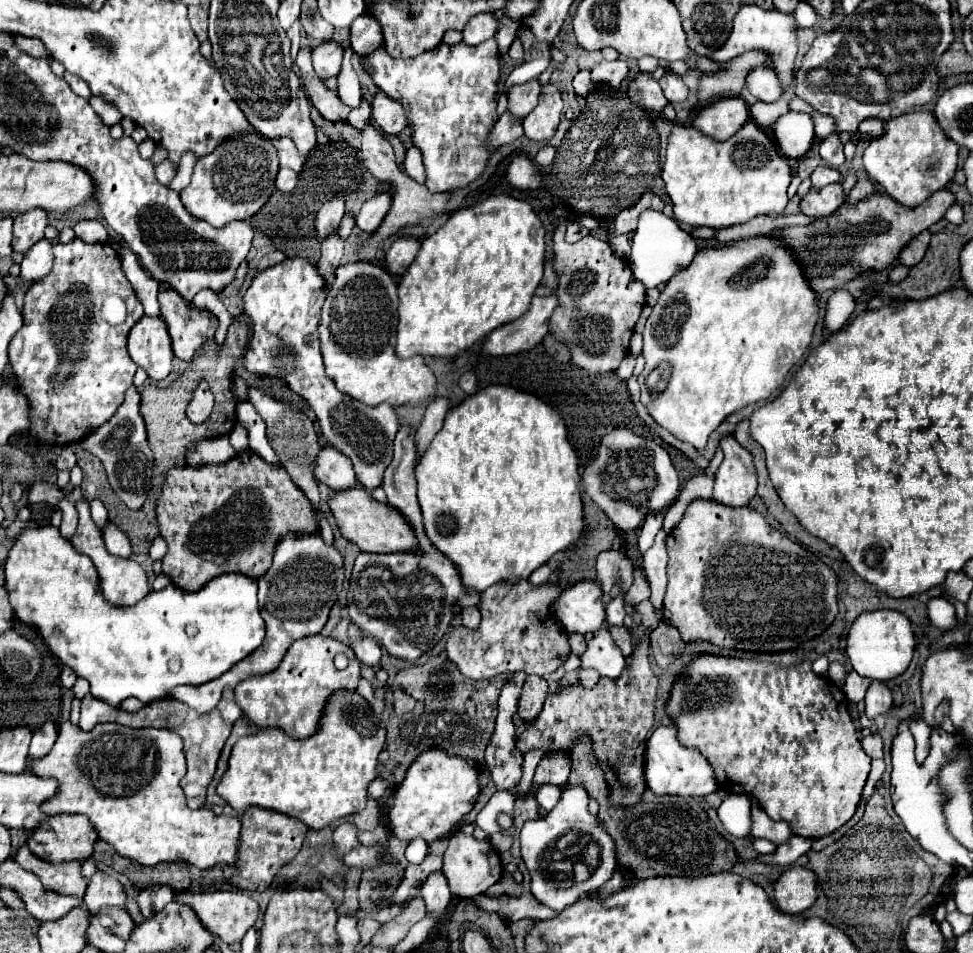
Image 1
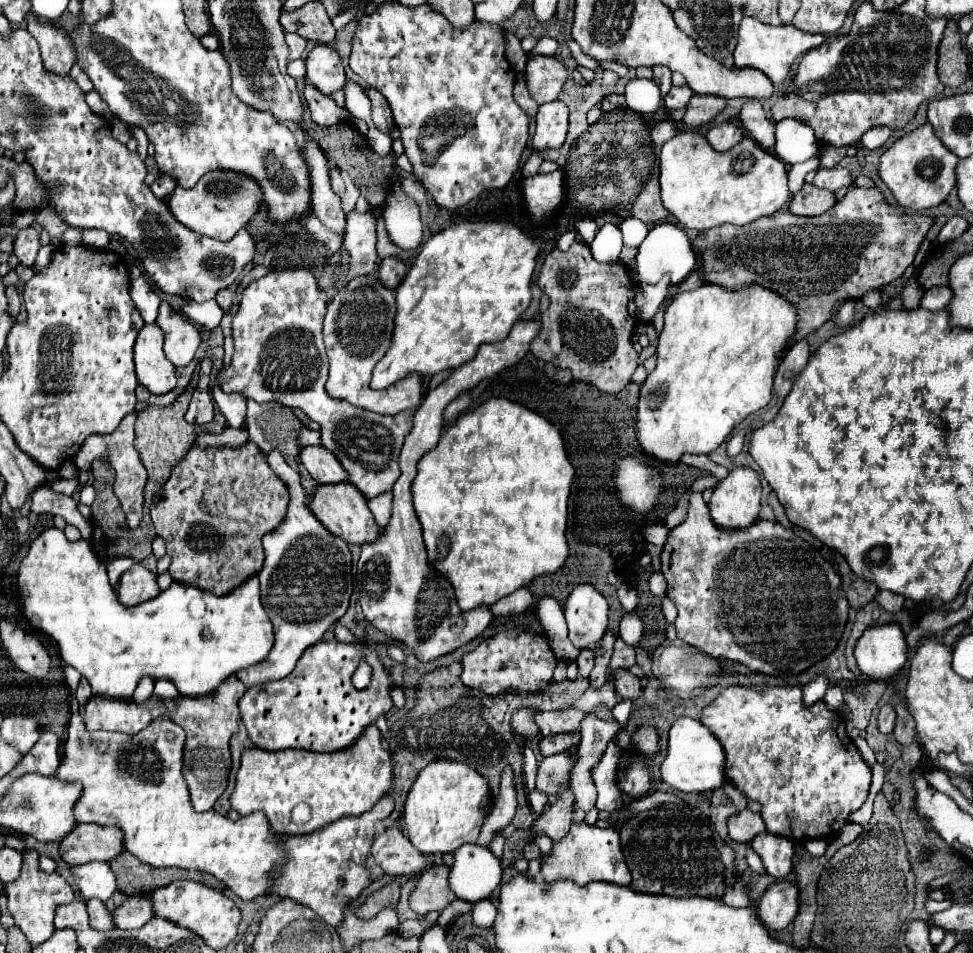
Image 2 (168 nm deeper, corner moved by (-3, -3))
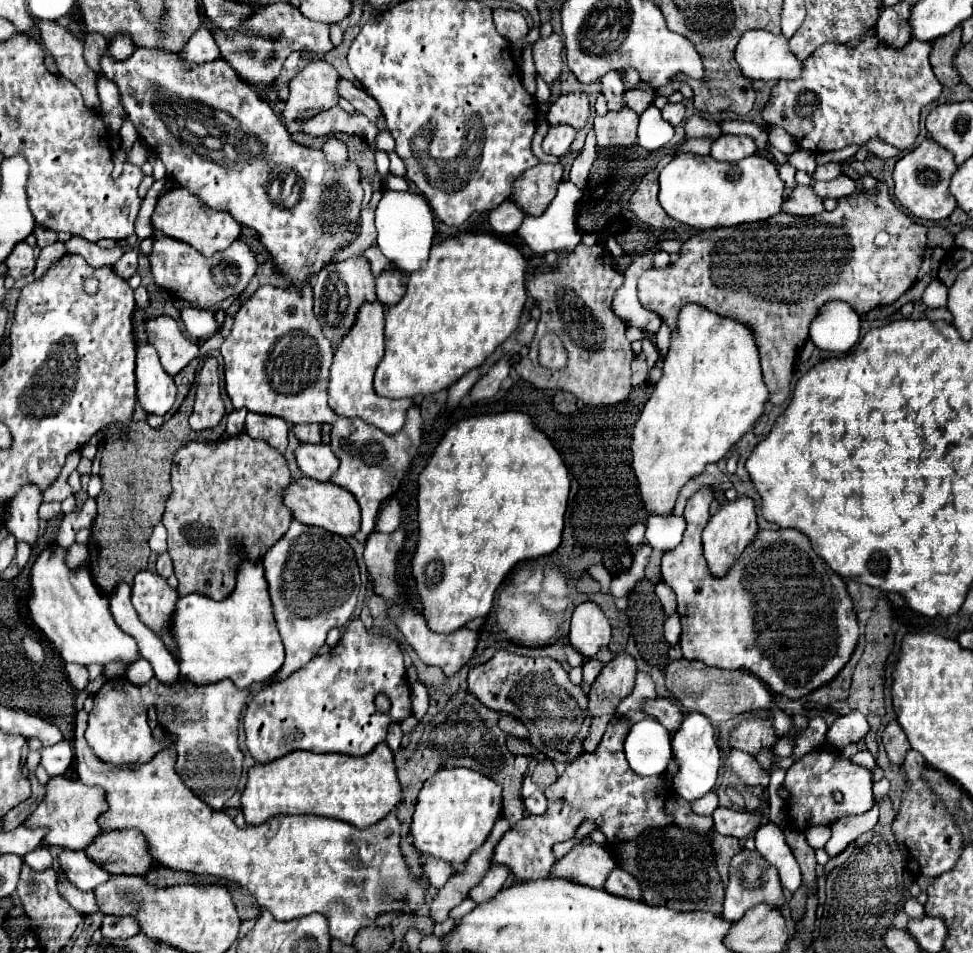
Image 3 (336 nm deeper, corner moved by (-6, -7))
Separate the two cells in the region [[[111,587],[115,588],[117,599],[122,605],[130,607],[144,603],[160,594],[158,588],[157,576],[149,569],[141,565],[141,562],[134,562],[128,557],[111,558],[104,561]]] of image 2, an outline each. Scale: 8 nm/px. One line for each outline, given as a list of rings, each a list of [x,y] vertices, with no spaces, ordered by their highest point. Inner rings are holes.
[[[128,557],[111,558],[104,562],[106,564],[106,570],[111,587],[113,588],[116,588],[122,573],[124,573],[125,570],[131,569],[132,564],[135,563],[133,559]]]
[[[135,562],[131,569],[122,573],[115,592],[118,602],[130,607],[157,597],[161,589],[158,588],[157,576],[141,562]]]

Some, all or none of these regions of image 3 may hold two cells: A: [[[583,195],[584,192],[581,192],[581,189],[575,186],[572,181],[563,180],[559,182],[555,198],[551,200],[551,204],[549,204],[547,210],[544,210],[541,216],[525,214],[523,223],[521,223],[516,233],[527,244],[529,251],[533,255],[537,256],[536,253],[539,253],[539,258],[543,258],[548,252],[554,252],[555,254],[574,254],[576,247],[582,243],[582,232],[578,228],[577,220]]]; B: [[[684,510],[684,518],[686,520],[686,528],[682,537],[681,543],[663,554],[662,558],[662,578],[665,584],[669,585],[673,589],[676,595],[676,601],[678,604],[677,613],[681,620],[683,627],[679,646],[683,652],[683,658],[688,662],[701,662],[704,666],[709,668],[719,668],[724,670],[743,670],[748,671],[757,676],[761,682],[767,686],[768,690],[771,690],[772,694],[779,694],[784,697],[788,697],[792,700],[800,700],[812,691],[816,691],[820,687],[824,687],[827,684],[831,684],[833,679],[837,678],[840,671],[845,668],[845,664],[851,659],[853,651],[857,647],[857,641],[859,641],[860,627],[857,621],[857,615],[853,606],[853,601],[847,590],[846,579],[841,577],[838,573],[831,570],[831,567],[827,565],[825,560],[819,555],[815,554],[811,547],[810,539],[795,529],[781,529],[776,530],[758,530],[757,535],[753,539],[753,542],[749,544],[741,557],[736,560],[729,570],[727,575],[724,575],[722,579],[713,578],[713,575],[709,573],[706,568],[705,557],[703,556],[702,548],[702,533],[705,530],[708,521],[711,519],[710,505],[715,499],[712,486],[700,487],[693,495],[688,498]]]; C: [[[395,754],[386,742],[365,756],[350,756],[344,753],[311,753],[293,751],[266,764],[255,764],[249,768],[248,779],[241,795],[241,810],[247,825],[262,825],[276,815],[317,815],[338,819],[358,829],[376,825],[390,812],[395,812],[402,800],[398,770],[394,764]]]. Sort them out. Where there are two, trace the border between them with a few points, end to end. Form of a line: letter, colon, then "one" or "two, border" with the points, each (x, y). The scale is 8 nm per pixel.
A: one
B: one
C: one

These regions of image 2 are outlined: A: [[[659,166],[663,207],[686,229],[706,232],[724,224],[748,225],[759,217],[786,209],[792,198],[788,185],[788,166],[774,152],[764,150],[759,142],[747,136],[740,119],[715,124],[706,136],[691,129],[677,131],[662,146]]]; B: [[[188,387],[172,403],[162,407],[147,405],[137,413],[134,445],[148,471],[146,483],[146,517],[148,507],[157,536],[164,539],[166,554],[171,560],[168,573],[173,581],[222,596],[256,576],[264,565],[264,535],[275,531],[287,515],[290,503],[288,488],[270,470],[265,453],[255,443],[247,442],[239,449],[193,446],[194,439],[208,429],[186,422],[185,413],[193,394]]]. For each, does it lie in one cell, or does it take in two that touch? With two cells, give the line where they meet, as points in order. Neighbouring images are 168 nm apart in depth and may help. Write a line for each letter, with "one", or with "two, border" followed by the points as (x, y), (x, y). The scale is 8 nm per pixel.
A: two, border (745, 134), (737, 143), (723, 151), (715, 150), (707, 142), (706, 136)
B: two, border (192, 445), (170, 470), (168, 477), (151, 500), (150, 506)

